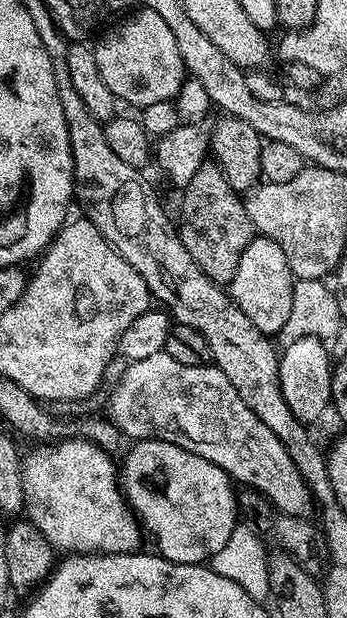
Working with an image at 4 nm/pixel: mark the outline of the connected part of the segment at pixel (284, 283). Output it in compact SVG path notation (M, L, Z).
M256 234L249 245L245 245L245 253L241 253L237 273L233 273L233 281L229 284L229 294L241 313L245 313L245 317L249 317L249 321L253 321L263 335L275 337L280 334L292 312L295 282L296 278L291 274L289 261L285 261L281 245L269 237Z

